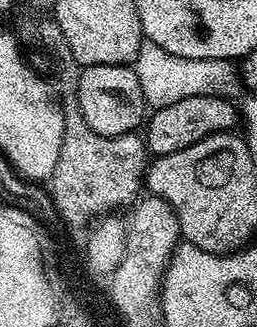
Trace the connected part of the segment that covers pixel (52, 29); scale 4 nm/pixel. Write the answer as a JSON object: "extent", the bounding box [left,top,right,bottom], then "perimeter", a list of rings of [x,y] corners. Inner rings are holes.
{"extent":[30,16,148,226],"perimeter":[[[52,16],[40,19],[33,26],[30,38],[49,50],[55,64],[54,70],[58,73],[56,96],[60,101],[65,128],[56,170],[48,182],[48,193],[57,215],[74,226],[82,226],[111,210],[122,210],[118,208],[125,204],[133,205],[143,191],[148,167],[145,139],[134,132],[125,132],[123,136],[100,136],[87,126],[79,112],[78,80],[82,68],[69,49],[64,32]]]}

